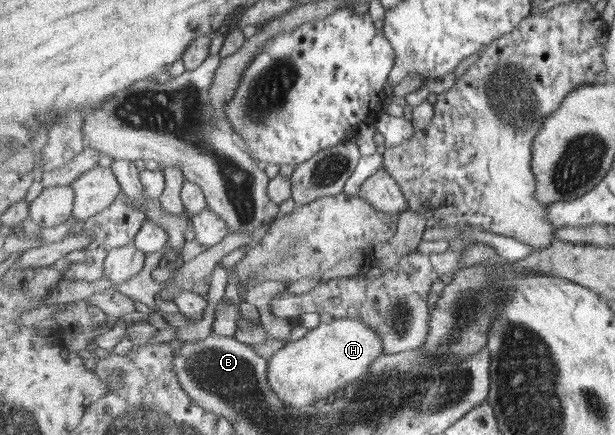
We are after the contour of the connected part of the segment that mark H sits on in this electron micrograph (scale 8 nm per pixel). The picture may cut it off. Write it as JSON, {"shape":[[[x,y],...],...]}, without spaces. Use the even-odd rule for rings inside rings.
{"shape":[[[357,318],[334,319],[329,324],[320,323],[314,329],[309,330],[300,340],[285,343],[269,358],[269,371],[267,371],[269,386],[281,398],[281,402],[287,406],[303,408],[319,404],[321,401],[325,401],[329,394],[334,394],[335,390],[347,389],[349,383],[370,372],[373,361],[377,361],[377,357],[384,354],[382,341],[378,335],[369,324],[365,324],[363,320],[357,320]]]}

